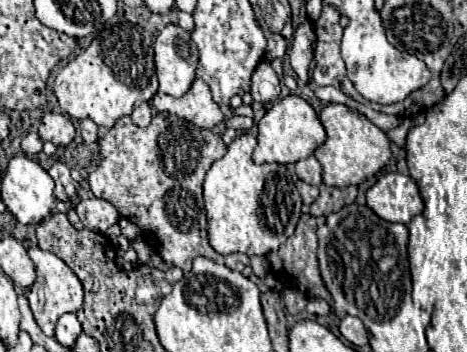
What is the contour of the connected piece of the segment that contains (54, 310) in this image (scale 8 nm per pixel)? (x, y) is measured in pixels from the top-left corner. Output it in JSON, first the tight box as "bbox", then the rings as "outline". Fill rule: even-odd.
{"bbox":[25,246,83,336],"outline":[[[31,246],[29,258],[35,264],[37,280],[31,288],[25,290],[25,296],[29,300],[29,306],[33,310],[33,316],[35,316],[35,322],[39,324],[39,328],[45,332],[45,336],[53,336],[59,316],[63,316],[67,312],[77,312],[83,306],[83,286],[81,286],[81,280],[77,278],[77,274],[53,252],[45,252],[37,246]]]}

